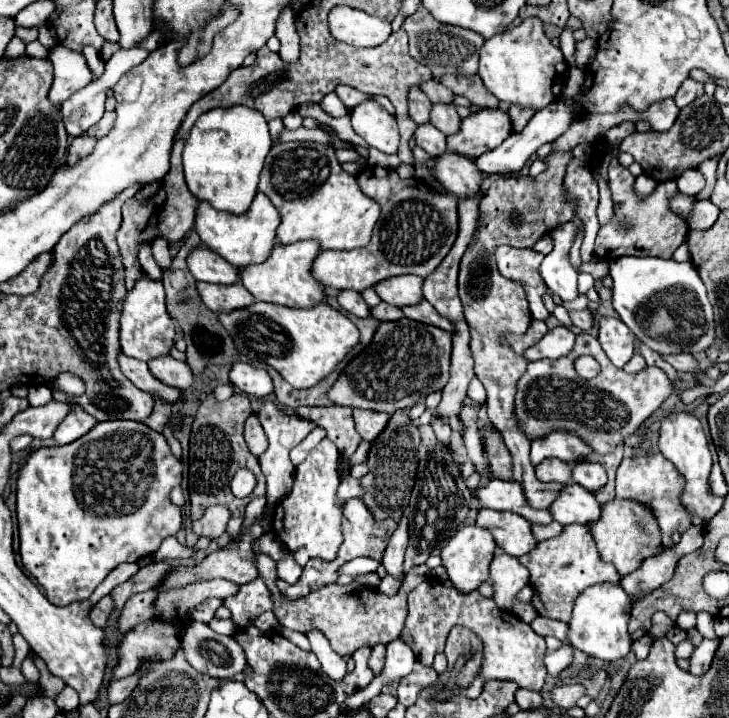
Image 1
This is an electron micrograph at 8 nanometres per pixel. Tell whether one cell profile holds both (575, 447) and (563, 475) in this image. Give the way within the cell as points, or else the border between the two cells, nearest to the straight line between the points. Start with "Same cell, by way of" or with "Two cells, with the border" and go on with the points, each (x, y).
Two cells, with the border (535, 466), (551, 458), (561, 459), (564, 463), (572, 465)

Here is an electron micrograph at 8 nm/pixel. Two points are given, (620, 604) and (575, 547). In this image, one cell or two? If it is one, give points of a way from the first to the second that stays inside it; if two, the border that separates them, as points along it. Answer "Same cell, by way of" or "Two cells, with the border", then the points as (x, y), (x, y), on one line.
Two cells, with the border (568, 624), (572, 616), (572, 611), (576, 599), (588, 587), (600, 583), (611, 583), (614, 585), (620, 584)

